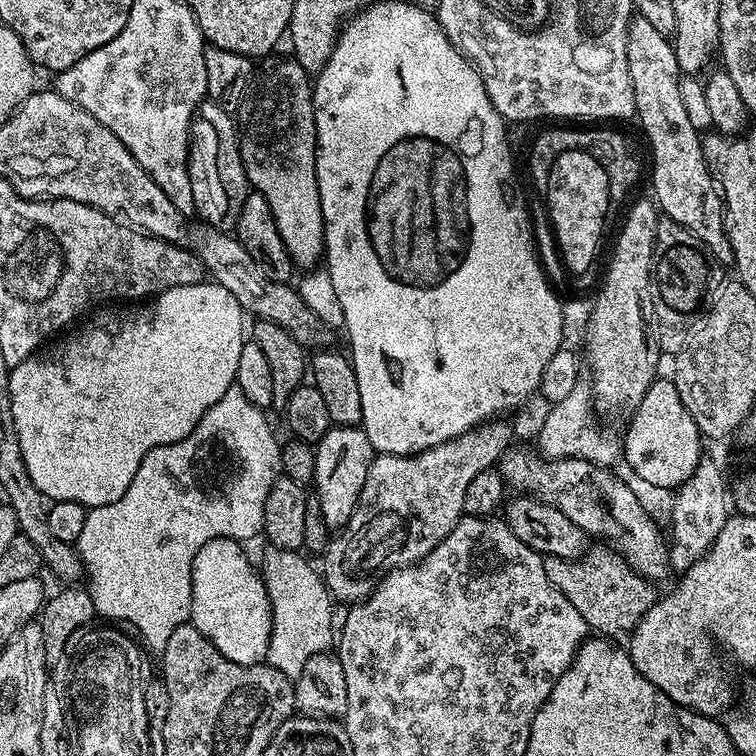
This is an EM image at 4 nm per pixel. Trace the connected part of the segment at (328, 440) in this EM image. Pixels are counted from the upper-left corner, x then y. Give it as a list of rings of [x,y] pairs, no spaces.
[[[334,426],[315,445],[316,479],[314,495],[322,508],[322,516],[330,530],[342,530],[350,522],[356,509],[362,486],[366,486],[366,474],[374,459],[374,449],[363,427],[341,428]]]

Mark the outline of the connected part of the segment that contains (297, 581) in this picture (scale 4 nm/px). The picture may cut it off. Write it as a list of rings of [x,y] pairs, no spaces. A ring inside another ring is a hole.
[[[265,547],[264,557],[258,560],[262,569],[264,585],[268,591],[268,597],[272,603],[272,633],[270,634],[270,646],[268,652],[302,652],[302,660],[310,662],[314,654],[327,652],[334,644],[334,624],[332,628],[332,603],[333,597],[328,591],[327,583],[319,571],[316,572],[300,557],[299,551],[291,552],[281,548]]]

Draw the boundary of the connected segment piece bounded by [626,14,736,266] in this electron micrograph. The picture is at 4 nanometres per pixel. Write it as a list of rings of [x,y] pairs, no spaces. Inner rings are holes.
[[[633,15],[628,21],[626,62],[630,70],[630,82],[634,86],[636,116],[652,147],[652,188],[656,191],[654,200],[659,211],[667,219],[693,232],[708,247],[717,265],[735,265],[732,243],[724,229],[724,202],[708,161],[704,159],[701,133],[690,126],[690,114],[686,114],[686,106],[682,106],[682,73],[676,61],[673,41],[658,34],[658,30],[654,30],[646,18]]]

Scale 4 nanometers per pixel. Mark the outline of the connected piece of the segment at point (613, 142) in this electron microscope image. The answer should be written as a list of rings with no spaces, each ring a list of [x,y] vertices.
[[[564,126],[568,128],[548,128],[545,132],[540,132],[536,136],[536,141],[532,144],[532,149],[528,152],[526,160],[527,171],[530,172],[536,168],[536,176],[544,176],[544,168],[550,168],[556,160],[558,154],[569,152],[570,150],[578,150],[590,154],[597,162],[598,166],[602,166],[602,170],[606,170],[606,178],[608,179],[608,199],[613,205],[620,204],[632,192],[632,187],[640,180],[640,164],[636,161],[636,156],[632,153],[632,148],[628,145],[628,140],[620,132],[615,132],[612,126],[588,126],[592,128],[572,128],[576,126]]]

